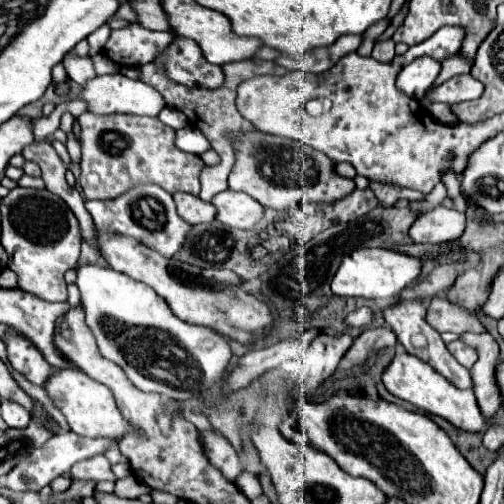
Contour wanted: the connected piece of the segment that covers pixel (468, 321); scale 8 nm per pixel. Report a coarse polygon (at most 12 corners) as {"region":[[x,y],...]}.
{"region":[[443,298],[427,306],[437,332],[483,332],[483,324]]}

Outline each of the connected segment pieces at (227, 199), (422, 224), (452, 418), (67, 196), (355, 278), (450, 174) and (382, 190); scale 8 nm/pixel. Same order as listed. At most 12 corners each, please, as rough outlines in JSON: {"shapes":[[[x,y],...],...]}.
{"shapes":[[[219,192],[211,204],[217,220],[253,230],[265,214],[243,192]],[[437,206],[409,228],[415,244],[459,238],[465,214]],[[397,354],[383,372],[393,396],[477,434],[487,426],[471,390],[427,362]],[[51,142],[21,152],[39,164],[47,190],[79,220],[81,238],[97,246],[97,228],[79,192],[65,180],[67,166]],[[385,248],[343,258],[331,290],[395,298],[423,260]],[[451,168],[443,170],[447,198],[459,196],[459,180]],[[371,182],[381,208],[393,206],[399,198],[423,200],[419,191]]]}

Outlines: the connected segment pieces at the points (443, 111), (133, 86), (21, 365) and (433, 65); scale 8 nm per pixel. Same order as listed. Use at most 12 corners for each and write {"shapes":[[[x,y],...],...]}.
{"shapes":[[[431,104],[427,110],[441,124],[459,120],[443,104]],[[123,74],[95,76],[81,98],[95,114],[157,116],[163,96]],[[11,328],[7,360],[31,384],[43,386],[51,364]],[[415,58],[397,86],[407,98],[423,100],[439,76],[433,58]]]}

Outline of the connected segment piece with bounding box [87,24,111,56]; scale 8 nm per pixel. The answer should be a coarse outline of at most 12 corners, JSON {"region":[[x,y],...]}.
{"region":[[103,24],[87,36],[89,56],[99,54],[107,42],[111,28]]}

